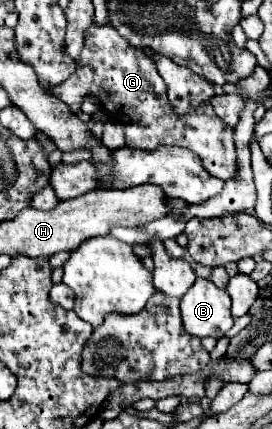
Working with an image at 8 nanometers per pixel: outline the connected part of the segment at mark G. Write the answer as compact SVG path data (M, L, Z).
M107 21L105 25L95 25L91 23L91 27L85 31L85 45L81 49L81 57L75 61L77 69L73 73L73 77L69 77L67 81L63 81L61 85L55 85L51 89L51 93L55 97L59 97L61 101L65 101L69 105L71 113L79 113L83 97L91 95L95 99L99 99L99 105L105 113L109 113L115 121L125 125L125 139L129 141L129 145L141 145L143 149L153 149L153 145L177 145L177 147L185 147L189 151L193 151L201 161L203 167L217 179L227 181L229 177L235 175L237 169L237 151L235 151L235 143L233 143L233 127L225 125L225 121L221 121L211 103L201 103L195 109L191 109L185 115L177 115L171 101L167 99L167 87L163 77L157 73L155 63L147 57L147 53L143 49L133 49L129 45L129 41L125 41L125 37L121 37L117 33L117 29Z

